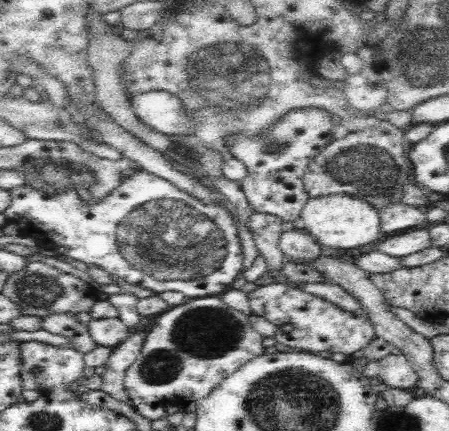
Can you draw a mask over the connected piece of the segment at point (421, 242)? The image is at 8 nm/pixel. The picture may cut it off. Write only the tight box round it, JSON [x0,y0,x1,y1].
[375,229,431,258]

